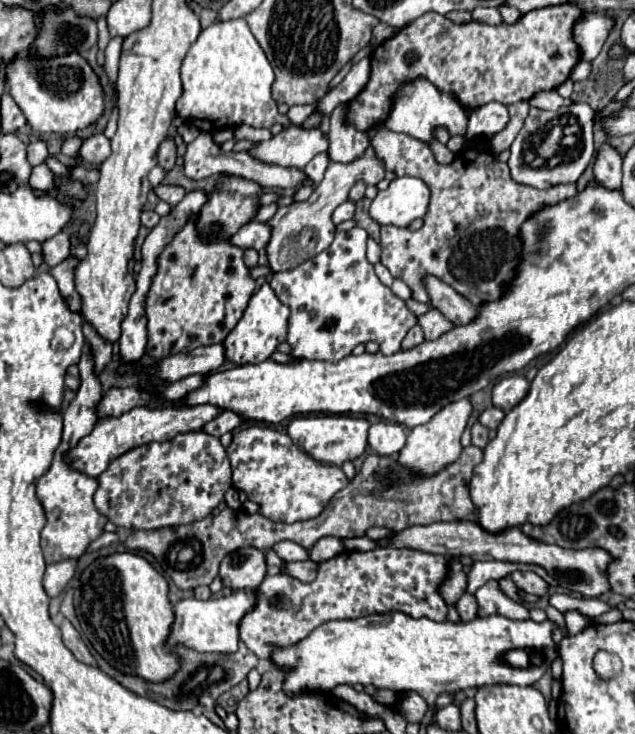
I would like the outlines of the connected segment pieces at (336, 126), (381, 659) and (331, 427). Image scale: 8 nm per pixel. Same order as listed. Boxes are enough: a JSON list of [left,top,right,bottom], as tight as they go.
[[329,102,369,162],[273,612,559,708],[287,416,369,466]]

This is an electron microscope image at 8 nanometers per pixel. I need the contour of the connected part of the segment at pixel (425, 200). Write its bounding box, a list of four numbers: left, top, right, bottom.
[371,176,431,226]

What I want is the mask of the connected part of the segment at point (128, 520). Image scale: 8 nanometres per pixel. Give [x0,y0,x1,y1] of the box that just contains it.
[95,430,231,530]

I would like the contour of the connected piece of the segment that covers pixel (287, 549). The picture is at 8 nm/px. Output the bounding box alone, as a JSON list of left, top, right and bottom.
[273,540,309,562]

